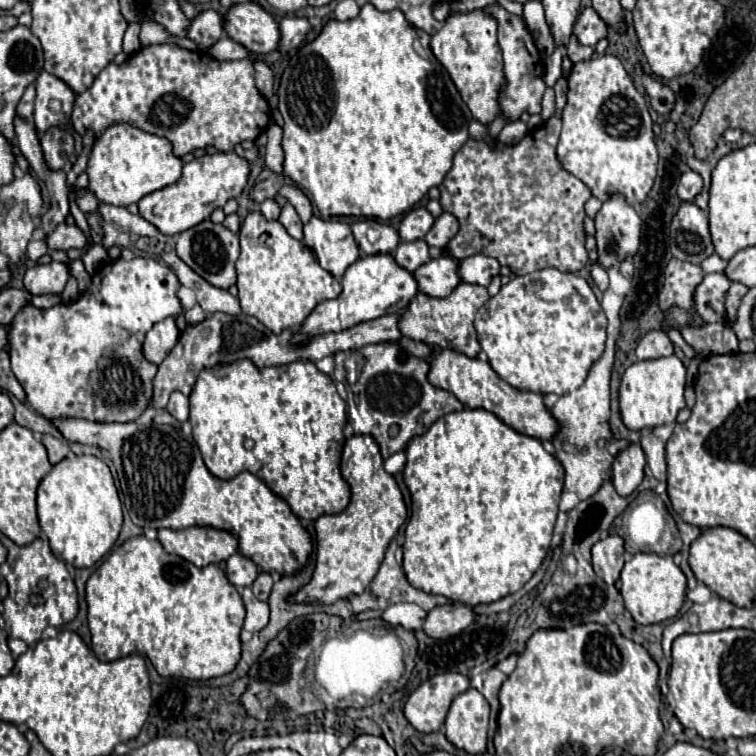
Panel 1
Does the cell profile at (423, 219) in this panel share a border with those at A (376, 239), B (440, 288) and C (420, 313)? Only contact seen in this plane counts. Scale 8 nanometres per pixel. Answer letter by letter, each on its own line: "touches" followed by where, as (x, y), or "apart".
A: touches (398, 235)
B: apart
C: apart

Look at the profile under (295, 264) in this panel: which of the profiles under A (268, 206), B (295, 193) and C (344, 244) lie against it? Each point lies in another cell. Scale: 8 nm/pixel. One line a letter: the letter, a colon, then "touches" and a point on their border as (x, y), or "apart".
A: touches (267, 217)
B: apart
C: touches (318, 261)

